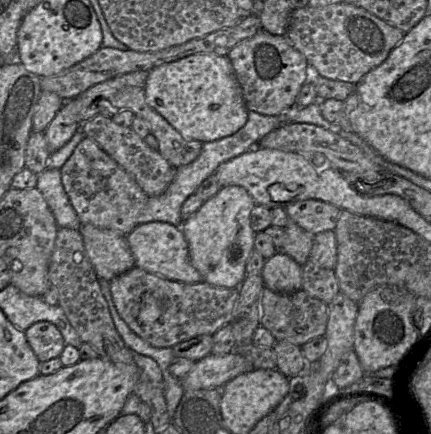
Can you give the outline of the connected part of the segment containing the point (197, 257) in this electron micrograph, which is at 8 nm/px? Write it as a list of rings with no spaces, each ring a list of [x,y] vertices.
[[[225,186],[205,201],[198,211],[183,221],[181,230],[188,243],[191,264],[201,274],[204,282],[225,288],[236,288],[243,282],[246,276],[246,262],[254,250],[256,232],[251,227],[250,215],[255,205],[254,200],[243,187]]]

